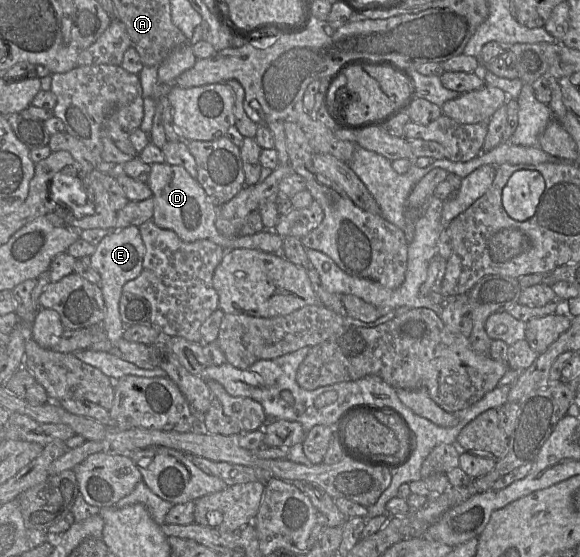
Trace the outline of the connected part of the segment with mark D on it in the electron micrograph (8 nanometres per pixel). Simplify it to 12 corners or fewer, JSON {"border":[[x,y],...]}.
{"border":[[152,164],[152,221],[184,242],[275,253],[267,229],[225,237],[217,205],[182,166]]}

